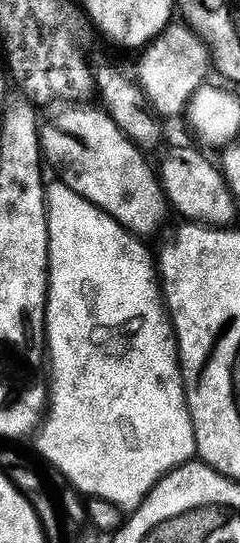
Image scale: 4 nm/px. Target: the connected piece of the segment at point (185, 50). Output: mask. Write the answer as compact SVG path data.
M171 23L165 32L161 33L141 55L143 56L137 74L135 74L139 87L141 88L146 102L150 108L157 113L160 118L182 116L189 106L190 99L198 92L208 81L206 81L210 71L213 71L212 53L208 45L201 39L196 32L186 24Z

